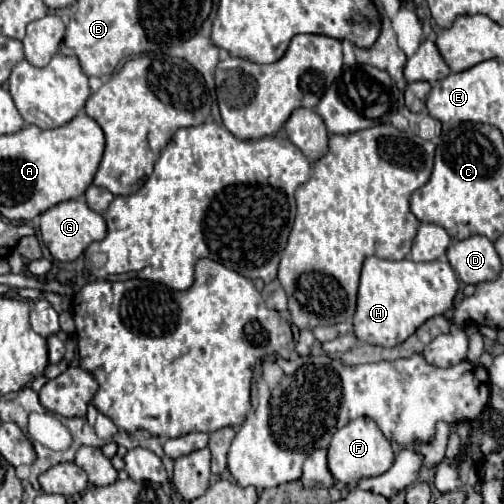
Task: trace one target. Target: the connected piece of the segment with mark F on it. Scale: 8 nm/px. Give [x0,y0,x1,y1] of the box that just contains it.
[329,418,395,484]

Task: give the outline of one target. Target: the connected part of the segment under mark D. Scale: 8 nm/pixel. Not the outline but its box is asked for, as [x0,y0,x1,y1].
[447,236,501,284]

